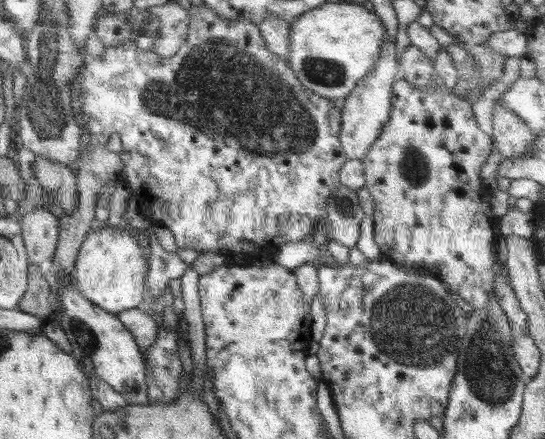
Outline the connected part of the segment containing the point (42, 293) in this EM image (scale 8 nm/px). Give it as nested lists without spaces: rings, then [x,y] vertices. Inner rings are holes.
[[[29,263],[27,275],[28,285],[20,299],[19,309],[46,321],[53,314],[53,305],[51,288],[44,276],[44,267]]]

